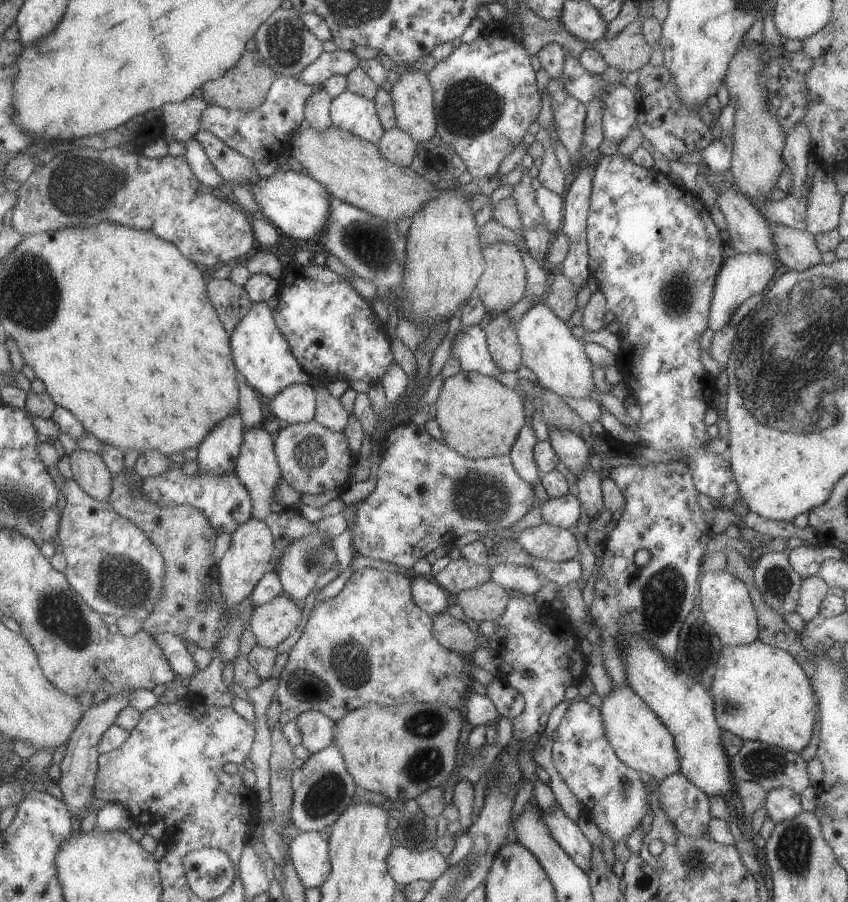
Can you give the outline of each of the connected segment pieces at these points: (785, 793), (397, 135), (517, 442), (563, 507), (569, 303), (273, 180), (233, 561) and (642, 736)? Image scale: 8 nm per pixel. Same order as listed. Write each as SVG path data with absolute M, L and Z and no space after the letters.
M790 788L769 789L763 807L767 818L774 823L793 818L802 811L799 794Z
M395 126L383 131L377 147L389 162L407 168L415 156L416 142Z
M527 417L527 422L524 422L522 428L519 429L508 454L514 471L524 481L527 481L531 487L539 480L537 476L539 469L532 455L532 448L536 445L537 441L535 432L533 432L532 421L529 422Z
M567 492L557 498L547 497L547 500L540 504L539 512L544 523L567 529L575 526L581 506L579 499Z
M561 273L554 276L547 289L548 294L543 298L543 304L549 307L557 318L560 318L564 323L567 322L571 313L576 310L577 289Z
M277 167L271 176L261 177L253 183L249 192L258 206L257 216L265 217L289 240L309 240L324 231L331 196L309 175Z
M249 517L237 530L230 534L230 545L217 563L220 588L226 608L233 609L237 603L247 598L258 580L269 571L274 551L274 538L267 523Z
M628 684L614 686L607 696L602 698L598 709L605 738L625 766L640 772L642 776L652 776L658 782L679 770L679 761L671 733Z

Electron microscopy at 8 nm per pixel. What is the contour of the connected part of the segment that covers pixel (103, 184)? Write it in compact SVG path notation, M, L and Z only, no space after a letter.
M74 147L73 150L59 153L47 164L43 164L20 185L11 224L25 238L65 227L87 227L103 220L113 220L139 230L152 230L157 236L178 245L179 252L182 252L187 260L201 266L219 266L252 253L256 246L249 214L235 210L225 199L215 198L209 187L203 186L202 181L197 182L197 179L183 155L150 159L144 154L128 153L119 147L99 151L91 147Z

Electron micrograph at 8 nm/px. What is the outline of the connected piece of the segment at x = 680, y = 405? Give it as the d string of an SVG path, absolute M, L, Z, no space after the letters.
M619 153L604 155L603 158L600 158L595 170L590 190L590 205L588 215L586 216L586 243L589 259L588 271L590 272L589 276L594 278L599 290L604 294L606 303L608 304L608 310L614 316L613 329L622 329L620 334L622 338L619 340L620 347L616 354L616 362L623 375L622 381L627 385L628 392L633 396L634 402L640 408L641 417L636 422L638 428L635 428L635 432L641 437L645 446L651 447L656 451L667 452L668 450L677 449L685 453L688 458L687 468L692 476L697 492L714 500L717 506L724 506L731 510L733 502L740 496L729 461L721 455L708 453L702 448L704 442L709 438L705 431L706 426L703 423L703 414L705 414L705 410L709 406L712 406L711 403L714 398L715 388L713 385L713 377L703 370L703 366L699 360L699 336L708 327L710 300L716 274L719 272L724 261L723 247L725 242L721 241L721 236L719 235L720 230L715 227L709 211L703 206L702 201L693 193L687 192L684 187L674 185L667 174L661 173L654 168L646 169L638 166L629 157L620 155Z

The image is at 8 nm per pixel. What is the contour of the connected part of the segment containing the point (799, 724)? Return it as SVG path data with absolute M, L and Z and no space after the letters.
M758 638L746 645L721 647L709 691L717 724L743 741L759 741L799 753L813 736L813 718L818 706L810 680L788 652L763 644Z

